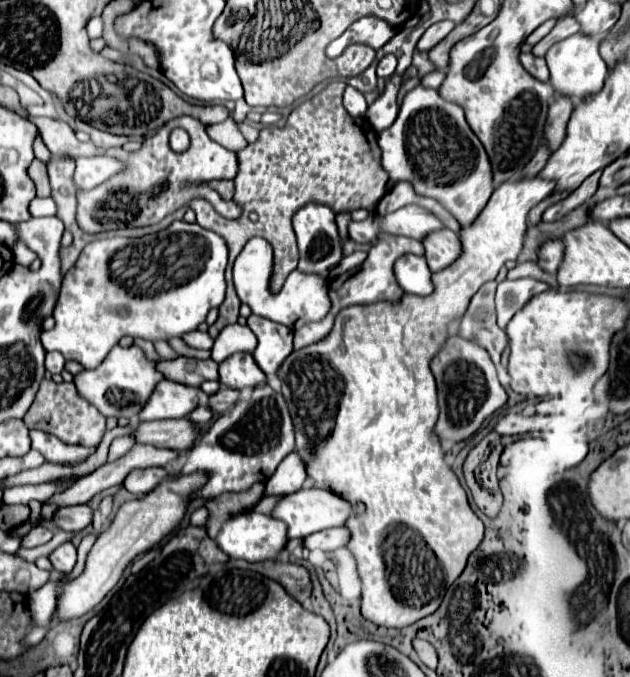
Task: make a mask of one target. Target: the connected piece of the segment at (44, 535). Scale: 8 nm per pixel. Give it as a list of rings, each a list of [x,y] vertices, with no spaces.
[[[34,527],[24,539],[22,539],[22,547],[38,547],[44,545],[52,539],[52,531],[46,527]]]

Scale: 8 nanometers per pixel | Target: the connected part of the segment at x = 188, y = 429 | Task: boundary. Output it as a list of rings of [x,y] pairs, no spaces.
[[[184,417],[184,419],[172,419],[172,421],[140,423],[132,433],[132,437],[140,445],[154,445],[160,449],[182,451],[196,441],[198,433],[196,433],[196,425]]]

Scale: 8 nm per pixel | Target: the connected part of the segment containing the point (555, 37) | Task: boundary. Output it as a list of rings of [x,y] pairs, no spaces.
[[[574,17],[560,19],[560,21],[556,23],[556,27],[554,27],[554,29],[552,29],[540,43],[534,45],[532,53],[534,53],[536,57],[544,57],[546,51],[548,51],[554,43],[558,43],[558,41],[562,41],[562,39],[566,39],[566,37],[578,33],[578,31],[580,31],[580,25],[578,25],[578,21],[576,21]]]

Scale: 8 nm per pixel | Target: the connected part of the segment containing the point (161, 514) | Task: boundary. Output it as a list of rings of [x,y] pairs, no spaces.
[[[202,473],[186,475],[178,481],[174,481],[172,477],[166,477],[146,497],[126,501],[118,509],[112,527],[96,539],[92,551],[88,553],[84,573],[64,585],[64,591],[58,597],[56,619],[82,617],[84,613],[94,609],[106,597],[106,593],[118,583],[118,579],[122,577],[122,571],[126,569],[126,565],[132,563],[144,551],[150,551],[164,535],[168,535],[180,523],[180,519],[184,517],[186,505],[188,505],[186,495],[190,495],[198,485],[202,485],[202,481],[206,481],[206,477]]]

